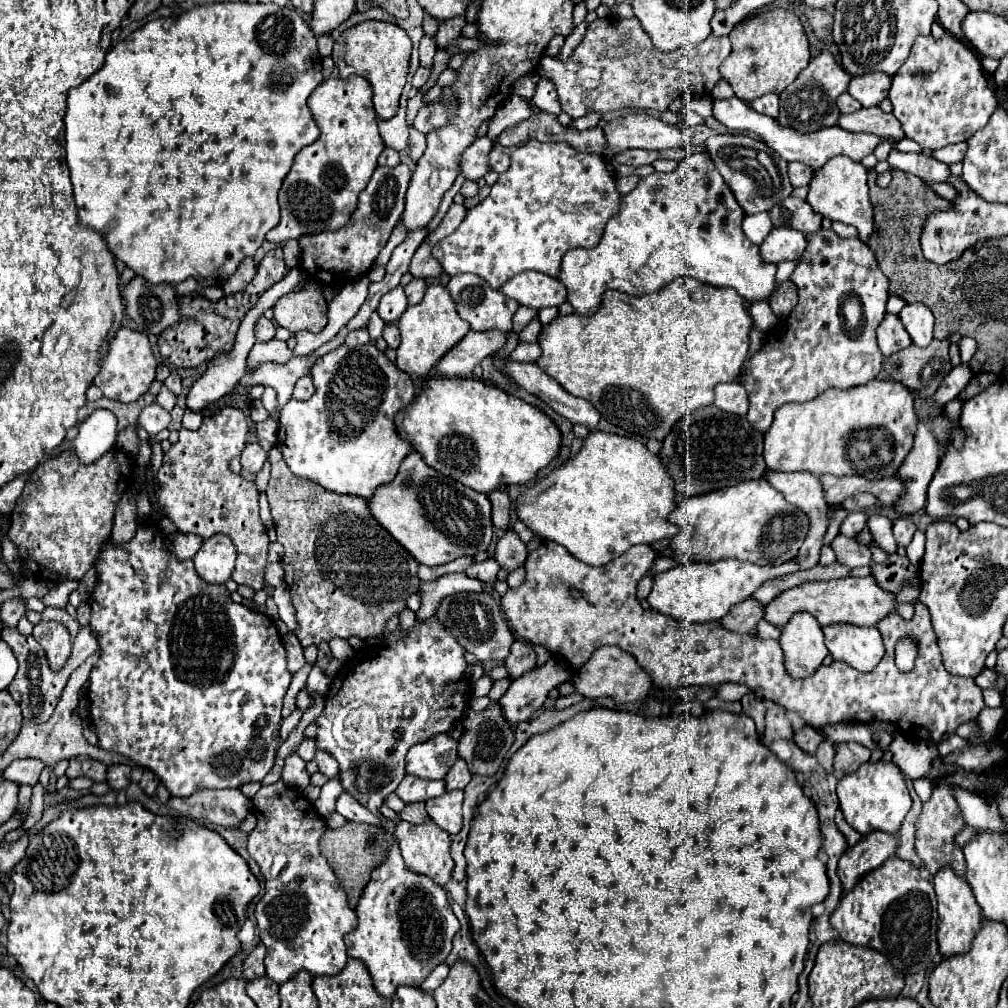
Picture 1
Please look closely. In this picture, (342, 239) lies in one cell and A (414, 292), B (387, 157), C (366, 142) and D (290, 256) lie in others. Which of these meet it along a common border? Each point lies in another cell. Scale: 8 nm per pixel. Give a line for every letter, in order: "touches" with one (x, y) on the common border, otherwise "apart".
A: apart
B: touches (389, 166)
C: touches (352, 213)
D: touches (299, 251)

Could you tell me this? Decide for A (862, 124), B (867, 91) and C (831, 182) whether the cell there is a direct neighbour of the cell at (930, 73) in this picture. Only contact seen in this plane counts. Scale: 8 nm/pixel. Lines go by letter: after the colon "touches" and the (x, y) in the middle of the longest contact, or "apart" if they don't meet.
A: touches (900, 123)
B: touches (890, 86)
C: apart

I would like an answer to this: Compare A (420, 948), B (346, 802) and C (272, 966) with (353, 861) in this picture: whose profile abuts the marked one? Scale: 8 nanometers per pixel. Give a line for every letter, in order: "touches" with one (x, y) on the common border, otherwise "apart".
A: touches (377, 866)
B: touches (365, 823)
C: touches (334, 872)

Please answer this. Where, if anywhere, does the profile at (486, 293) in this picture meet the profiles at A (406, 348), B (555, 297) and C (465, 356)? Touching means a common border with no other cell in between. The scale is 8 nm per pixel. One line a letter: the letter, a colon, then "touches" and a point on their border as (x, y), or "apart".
A: touches (456, 308)
B: touches (509, 297)
C: touches (490, 329)

